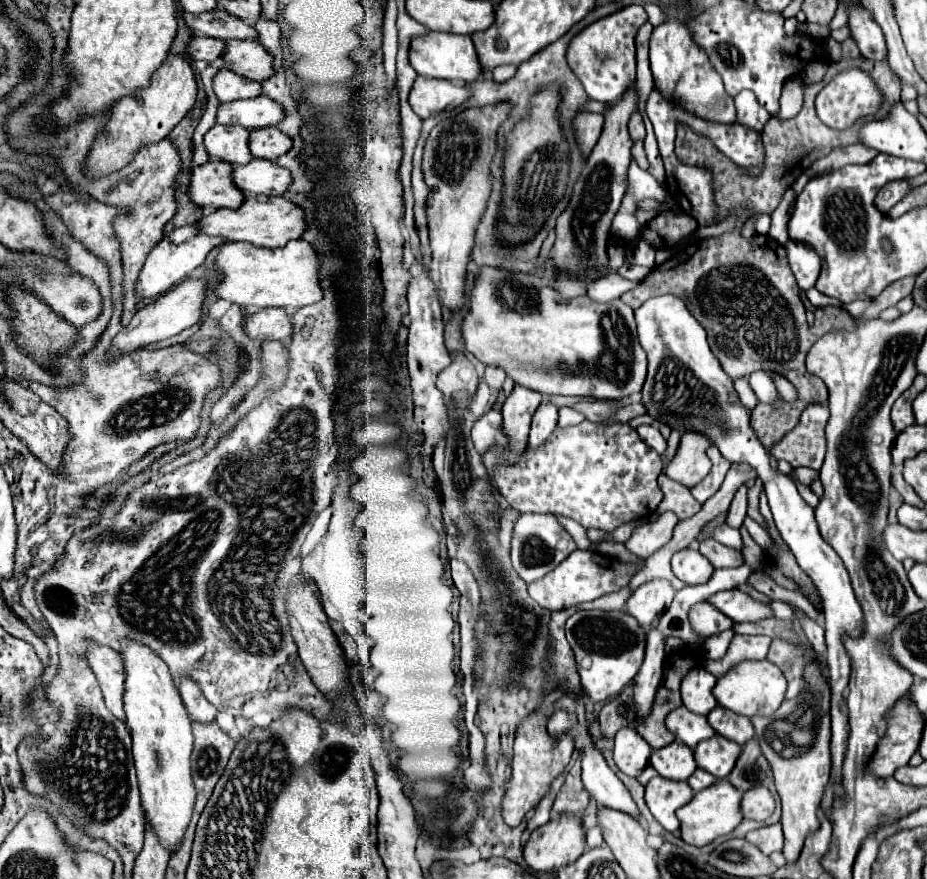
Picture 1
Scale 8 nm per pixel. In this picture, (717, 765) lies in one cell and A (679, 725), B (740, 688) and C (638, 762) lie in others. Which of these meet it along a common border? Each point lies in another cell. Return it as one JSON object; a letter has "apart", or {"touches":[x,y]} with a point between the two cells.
{"A":{"touches":[704,739]},"B":"apart","C":"apart"}

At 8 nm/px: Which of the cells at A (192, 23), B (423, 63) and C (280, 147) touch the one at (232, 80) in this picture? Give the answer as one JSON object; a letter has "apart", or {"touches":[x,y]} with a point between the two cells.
{"A":"apart","B":"apart","C":"apart"}

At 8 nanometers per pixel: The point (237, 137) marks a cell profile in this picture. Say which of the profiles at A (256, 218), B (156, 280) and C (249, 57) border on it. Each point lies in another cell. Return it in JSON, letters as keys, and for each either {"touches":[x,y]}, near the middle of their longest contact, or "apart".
{"A":"apart","B":"apart","C":"apart"}

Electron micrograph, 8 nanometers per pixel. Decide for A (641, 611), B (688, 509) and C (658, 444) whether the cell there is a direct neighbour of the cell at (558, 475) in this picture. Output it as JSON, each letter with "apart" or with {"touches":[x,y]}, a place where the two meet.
{"A":"apart","B":{"touches":[661,490]},"C":{"touches":[647,443]}}

